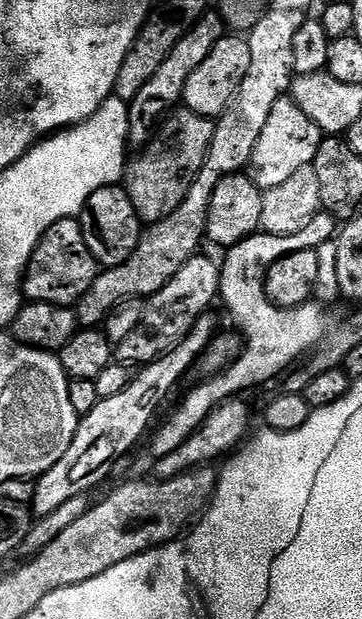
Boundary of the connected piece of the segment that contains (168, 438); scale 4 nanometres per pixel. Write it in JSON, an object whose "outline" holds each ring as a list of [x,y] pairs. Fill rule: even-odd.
{"outline":[[[320,213],[313,217],[313,221],[309,221],[309,225],[305,225],[305,229],[301,229],[301,233],[289,233],[288,235],[256,233],[224,254],[227,256],[221,259],[218,298],[227,302],[227,311],[231,314],[232,321],[235,322],[234,330],[242,336],[245,342],[234,363],[207,377],[204,383],[197,384],[180,401],[179,408],[164,421],[163,427],[154,428],[155,436],[153,436],[153,431],[150,439],[152,438],[151,447],[156,451],[154,453],[156,456],[168,455],[173,453],[173,449],[185,445],[185,441],[189,441],[191,434],[203,424],[203,418],[217,404],[238,396],[246,387],[255,387],[258,383],[269,382],[270,379],[277,378],[276,380],[278,380],[292,366],[290,363],[295,358],[298,360],[300,357],[306,356],[323,338],[325,322],[323,323],[323,311],[318,307],[320,304],[308,301],[299,307],[274,307],[263,293],[263,278],[267,276],[267,270],[281,257],[298,251],[318,249],[324,246],[330,240],[327,238],[331,234],[332,238],[336,231],[336,216]]]}

